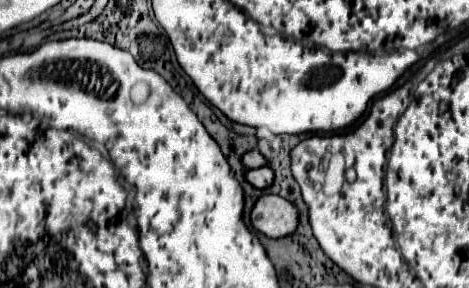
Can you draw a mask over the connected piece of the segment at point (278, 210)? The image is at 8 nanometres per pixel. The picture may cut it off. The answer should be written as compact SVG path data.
M261 196L251 212L251 224L269 238L291 236L299 226L297 206L281 196Z

